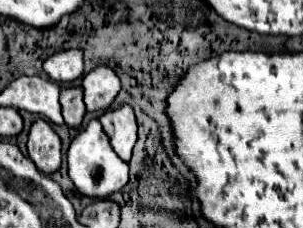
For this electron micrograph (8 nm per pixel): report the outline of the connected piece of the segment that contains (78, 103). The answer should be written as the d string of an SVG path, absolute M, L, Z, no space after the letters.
M65 87L61 89L61 107L63 117L69 127L79 127L85 115L85 103L83 103L83 87Z

